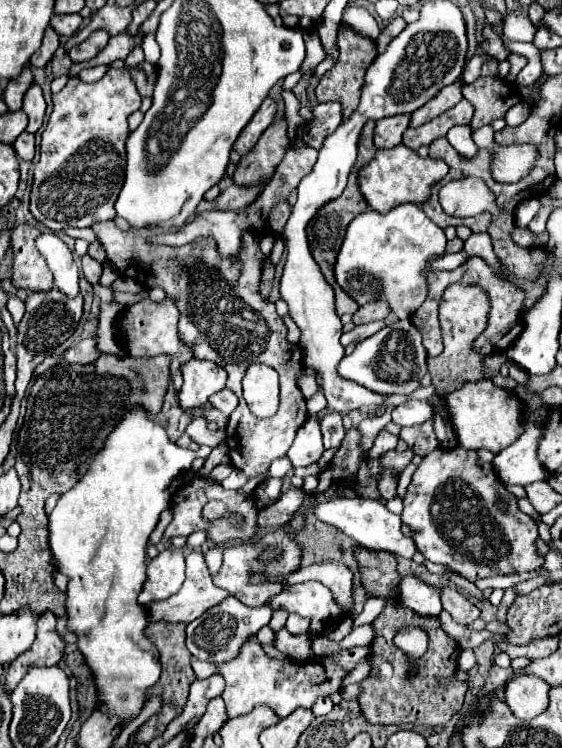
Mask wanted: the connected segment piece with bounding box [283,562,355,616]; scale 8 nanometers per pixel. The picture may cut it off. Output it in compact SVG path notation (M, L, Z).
M325 562L325 564L307 566L299 572L285 576L283 584L319 580L333 592L335 602L339 602L339 606L343 606L343 610L347 610L347 616L353 616L355 602L351 596L351 578L353 578L353 574L349 572L349 568L343 562Z

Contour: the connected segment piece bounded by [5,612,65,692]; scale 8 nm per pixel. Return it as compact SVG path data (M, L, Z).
M45 612L37 620L37 638L33 646L19 658L15 658L15 662L11 662L11 666L7 668L7 678L5 678L7 692L11 692L17 686L17 682L21 682L21 678L29 672L29 668L53 666L63 658L63 652L65 652L65 642L59 638L55 630L55 614Z

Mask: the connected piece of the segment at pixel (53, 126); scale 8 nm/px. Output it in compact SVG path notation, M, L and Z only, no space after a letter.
M109 68L107 74L93 84L81 82L79 78L69 78L67 86L53 94L53 112L49 116L49 124L41 136L39 146L39 162L35 166L35 178L31 188L31 214L35 220L43 222L53 232L61 232L65 228L77 226L93 226L97 222L113 220L115 218L115 200L125 180L125 166L127 166L127 150L125 138L129 136L127 118L139 110L141 96L129 72L125 68L115 70Z

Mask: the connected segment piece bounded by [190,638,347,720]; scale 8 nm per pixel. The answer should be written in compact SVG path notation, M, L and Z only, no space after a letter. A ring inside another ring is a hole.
M251 638L243 650L239 652L239 658L235 662L227 664L214 664L191 657L190 660L196 678L205 679L213 672L221 672L225 676L225 692L221 694L227 708L227 720L249 714L255 706L269 706L273 708L281 718L289 716L297 708L311 708L317 696L329 696L341 688L341 678L347 674L343 668L337 668L329 658L313 658L313 660L273 660L269 658L259 642Z

